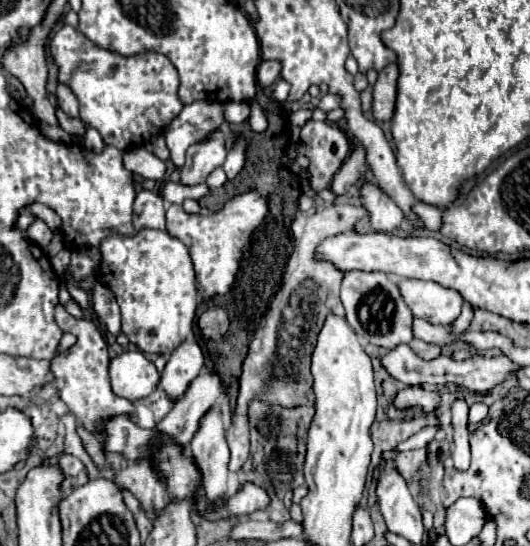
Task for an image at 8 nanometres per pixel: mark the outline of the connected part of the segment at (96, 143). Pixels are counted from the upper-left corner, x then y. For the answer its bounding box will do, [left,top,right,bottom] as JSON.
[83,123,103,151]

